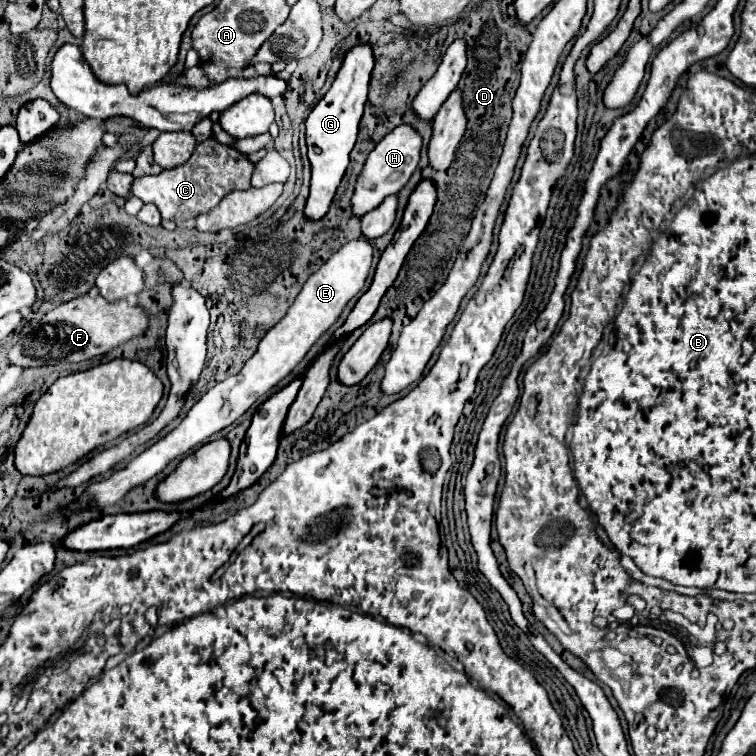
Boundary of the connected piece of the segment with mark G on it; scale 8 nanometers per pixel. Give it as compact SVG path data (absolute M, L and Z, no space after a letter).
M358 45L352 51L348 51L330 91L318 101L318 105L312 109L312 113L306 119L306 145L308 145L312 179L310 179L310 195L304 207L304 217L310 221L318 221L328 213L332 197L348 167L348 155L356 143L358 123L368 95L372 67L374 67L374 55L370 45Z

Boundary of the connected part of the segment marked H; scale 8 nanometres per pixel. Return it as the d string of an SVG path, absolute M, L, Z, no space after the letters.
M400 125L392 129L366 157L366 163L356 179L354 195L352 195L352 215L362 217L368 211L376 209L388 195L398 193L414 173L418 161L420 161L420 147L422 147L422 137L410 127L410 125Z

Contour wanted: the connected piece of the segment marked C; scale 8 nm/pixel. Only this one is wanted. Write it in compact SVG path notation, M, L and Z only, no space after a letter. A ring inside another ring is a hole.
M214 137L196 145L192 157L174 169L166 169L160 175L146 175L132 181L132 195L144 203L152 203L162 213L162 219L194 219L196 215L210 211L216 203L234 189L248 189L252 165L246 155L236 149L218 143Z

